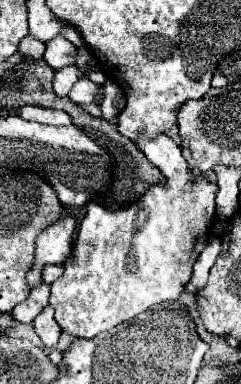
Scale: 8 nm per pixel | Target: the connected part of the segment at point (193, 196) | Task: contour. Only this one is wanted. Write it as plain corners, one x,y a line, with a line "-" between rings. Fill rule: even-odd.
165,134
157,136
155,140
141,136
137,138
137,146
149,158
149,162
161,170
165,176
165,186
161,190
147,190
137,204
131,204
125,210
107,210
101,204
89,202
87,214
79,224
71,260
65,260
63,264
65,274
51,284
49,304
55,308
55,320
63,332
75,338
93,338
121,322
133,320
151,306
165,300
177,300
191,280
193,264
211,236
209,228
215,216
217,184
205,180
203,176
191,176
181,148

